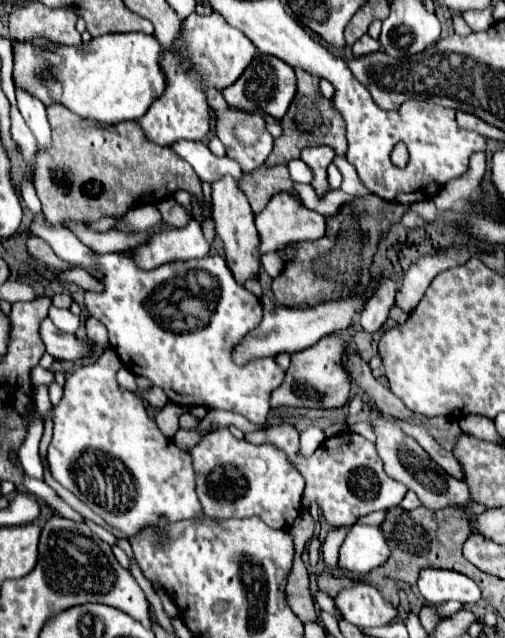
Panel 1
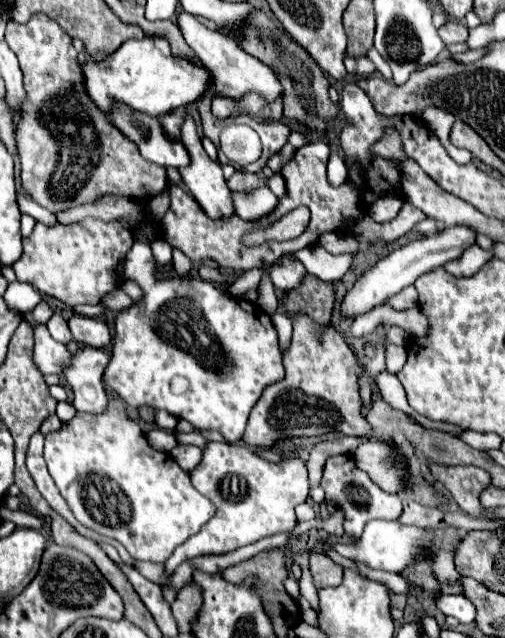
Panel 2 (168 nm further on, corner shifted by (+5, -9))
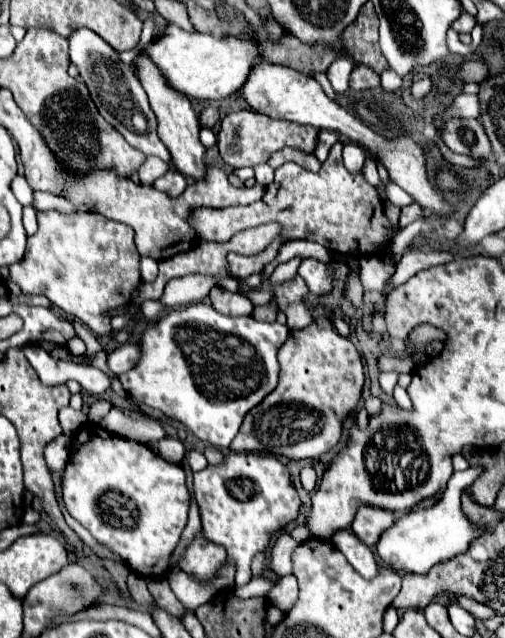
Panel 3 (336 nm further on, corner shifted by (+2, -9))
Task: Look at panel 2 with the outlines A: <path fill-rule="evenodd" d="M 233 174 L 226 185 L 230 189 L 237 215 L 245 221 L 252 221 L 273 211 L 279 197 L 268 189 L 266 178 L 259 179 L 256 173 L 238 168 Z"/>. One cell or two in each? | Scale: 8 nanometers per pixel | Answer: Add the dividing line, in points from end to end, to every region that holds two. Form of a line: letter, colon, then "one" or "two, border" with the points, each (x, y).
A: two, border (265, 186), (260, 185), (251, 190), (233, 190), (231, 192)

